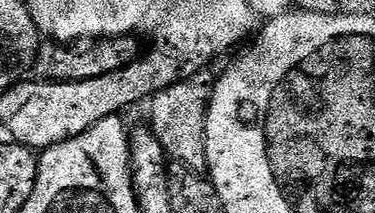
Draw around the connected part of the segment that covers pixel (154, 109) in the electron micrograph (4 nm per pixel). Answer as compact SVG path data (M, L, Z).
M202 72L182 82L171 84L171 88L163 88L148 103L149 122L154 136L165 149L166 155L174 162L182 162L187 168L198 172L208 171L207 116L209 115L209 100L211 97L211 78L208 73Z

